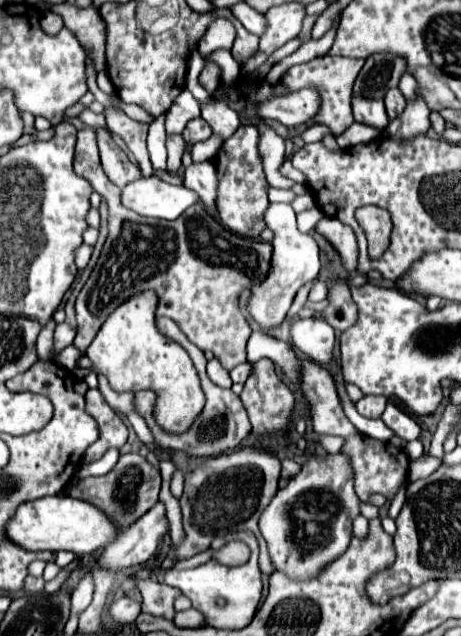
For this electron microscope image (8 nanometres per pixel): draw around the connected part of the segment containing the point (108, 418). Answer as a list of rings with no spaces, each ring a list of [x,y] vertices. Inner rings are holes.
[[[89,389],[85,393],[85,401],[87,401],[87,413],[99,423],[99,429],[101,429],[99,441],[87,447],[83,455],[83,463],[91,463],[99,459],[109,447],[121,449],[127,441],[127,427],[121,421],[121,417],[107,405],[99,389]]]

